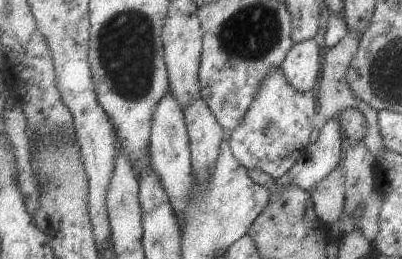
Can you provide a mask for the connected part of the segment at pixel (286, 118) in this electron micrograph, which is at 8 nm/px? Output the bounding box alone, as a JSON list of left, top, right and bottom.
[228,67,319,180]

